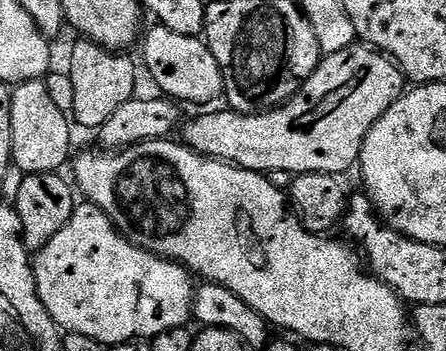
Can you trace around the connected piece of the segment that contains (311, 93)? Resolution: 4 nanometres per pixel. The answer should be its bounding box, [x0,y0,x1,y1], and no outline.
[180,42,408,174]

